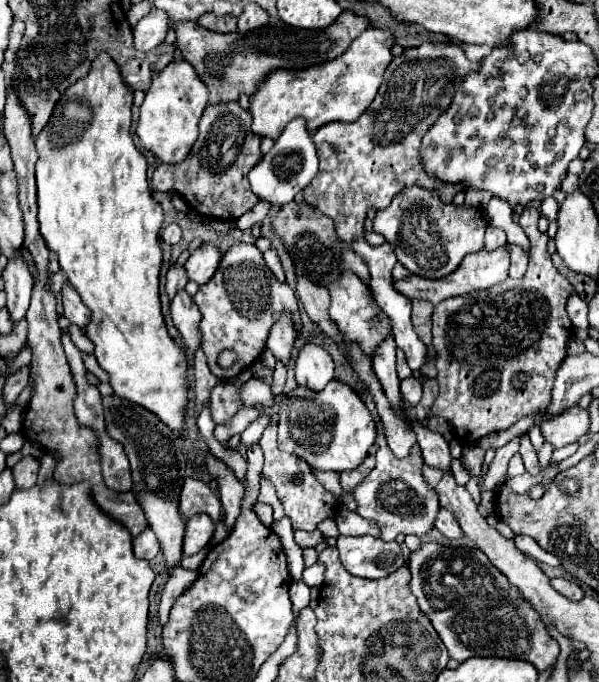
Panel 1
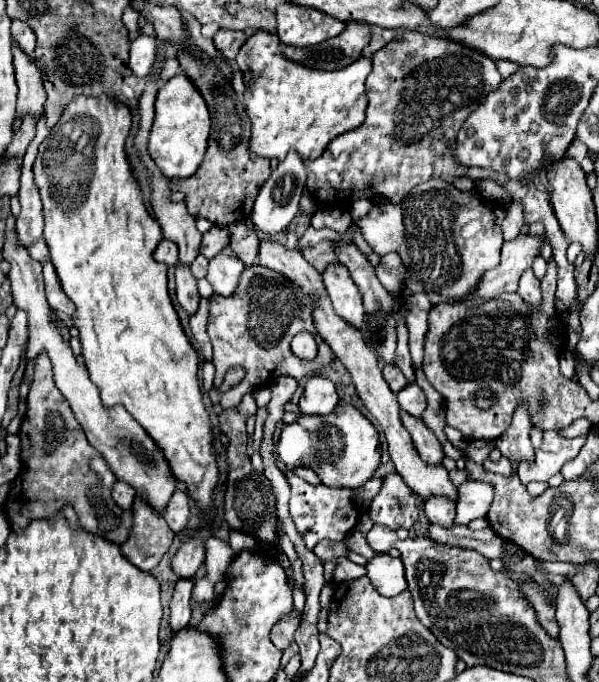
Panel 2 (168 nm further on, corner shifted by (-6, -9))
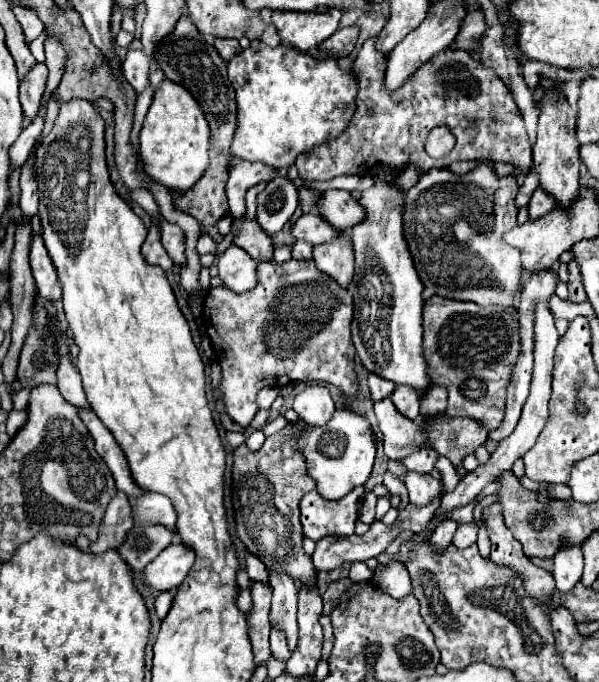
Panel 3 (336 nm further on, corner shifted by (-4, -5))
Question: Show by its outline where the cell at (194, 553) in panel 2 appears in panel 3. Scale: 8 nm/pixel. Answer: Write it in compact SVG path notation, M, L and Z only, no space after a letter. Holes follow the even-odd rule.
M173 543L163 553L159 553L157 559L153 559L141 571L141 575L145 579L145 585L151 587L151 591L157 593L173 591L187 577L189 569L193 567L193 561L195 561L193 549L189 547L185 549L185 545L181 543Z

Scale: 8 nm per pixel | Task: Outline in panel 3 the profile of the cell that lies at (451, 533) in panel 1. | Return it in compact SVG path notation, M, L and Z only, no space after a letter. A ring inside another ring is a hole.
M407 471L403 475L407 493L409 493L409 501L415 505L427 505L429 501L433 501L435 497L439 497L439 487L441 483L437 479L433 479L427 473L417 473L417 471Z

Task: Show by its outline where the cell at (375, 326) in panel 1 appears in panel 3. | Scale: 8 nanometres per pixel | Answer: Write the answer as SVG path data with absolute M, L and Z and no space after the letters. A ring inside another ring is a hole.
M337 231L335 241L329 245L313 247L313 261L319 271L331 275L341 287L347 287L353 279L353 247L345 231Z

